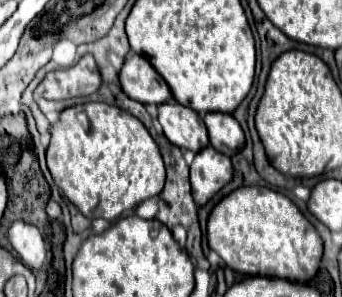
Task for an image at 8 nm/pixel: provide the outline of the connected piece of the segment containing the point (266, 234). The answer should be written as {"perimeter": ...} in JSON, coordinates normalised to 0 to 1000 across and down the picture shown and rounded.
{"perimeter":[[[699,630],[658,657],[605,737],[605,818],[681,912],[851,946],[915,939],[944,852],[939,798],[868,690],[787,630]]]}

